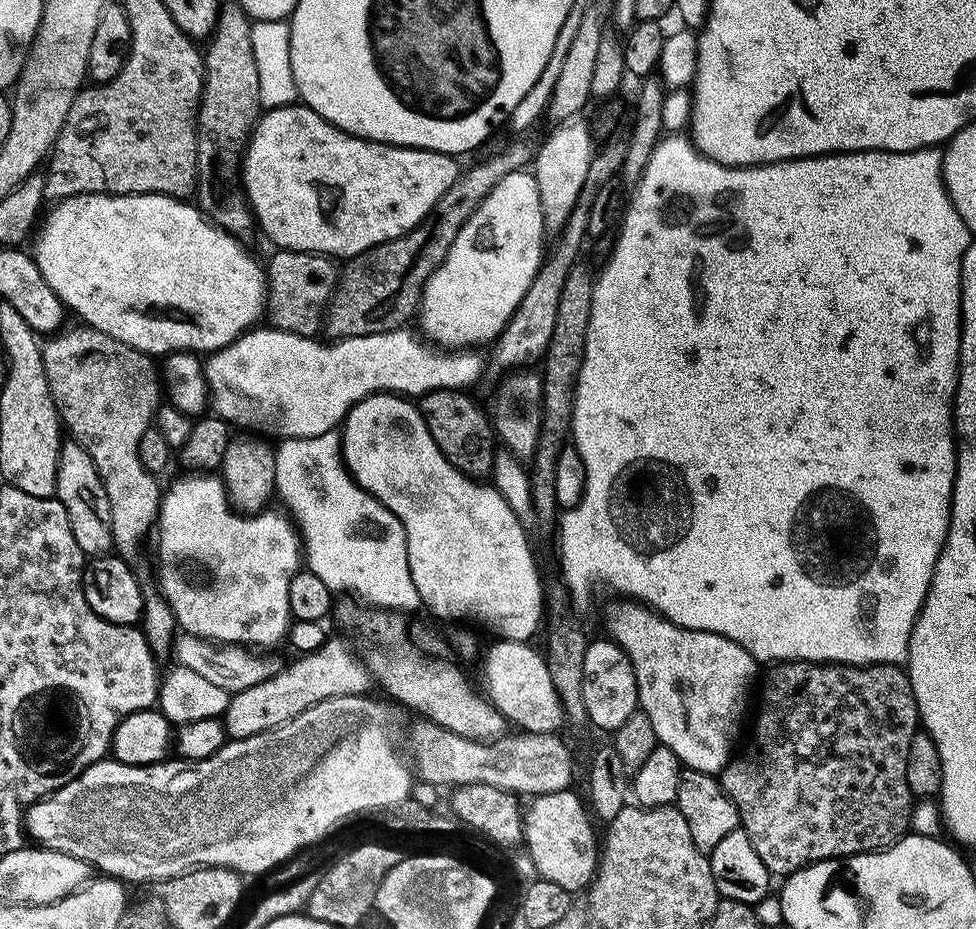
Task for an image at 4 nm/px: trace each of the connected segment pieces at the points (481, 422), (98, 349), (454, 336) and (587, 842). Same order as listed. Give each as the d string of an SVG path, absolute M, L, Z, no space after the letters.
M458 388L435 389L419 397L418 407L444 457L466 476L488 478L492 474L498 440L489 413L485 409L483 412L467 394Z
M79 326L73 332L67 332L67 330L61 330L55 334L49 335L47 339L43 341L42 351L44 354L44 373L48 379L48 385L50 386L50 394L54 398L56 403L56 411L60 413L60 418L63 427L66 429L75 443L83 446L90 454L90 458L94 458L94 466L98 470L98 474L102 478L102 482L106 486L106 498L110 502L110 514L112 515L112 542L115 551L119 555L128 558L131 557L131 552L135 550L140 544L140 539L144 535L153 531L156 523L157 516L160 515L160 502L162 499L162 484L160 484L155 475L146 470L146 466L142 462L140 457L140 443L142 442L142 434L146 434L148 428L153 427L156 412L162 407L162 399L160 400L160 392L162 396L162 372L158 367L157 361L153 357L149 356L147 352L139 352L134 350L130 346L126 346L122 342L118 342L114 338L110 338L106 334L102 334L97 328L90 328L87 326Z
M528 170L506 174L506 178L502 178L494 190L490 190L478 210L474 210L466 226L458 230L445 260L425 285L418 309L419 331L433 345L444 350L462 350L475 347L474 344L484 344L487 340L495 341L508 324L508 319L516 313L516 307L522 302L526 290L530 290L530 282L534 282L538 274L540 261L546 255L544 236L544 215L535 175Z
M573 789L546 793L533 797L522 814L524 847L535 873L571 894L587 889L595 879L599 867L600 842L590 822L591 815L585 801Z

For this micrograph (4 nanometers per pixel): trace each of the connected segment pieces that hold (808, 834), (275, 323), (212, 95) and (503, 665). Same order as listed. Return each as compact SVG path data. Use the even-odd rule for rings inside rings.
M785 660L771 665L768 677L760 688L760 709L752 724L752 741L744 753L733 755L718 779L724 793L734 802L740 815L740 827L750 838L754 850L766 862L766 870L773 877L787 878L807 864L820 860L838 860L846 856L857 856L863 852L878 852L895 844L909 831L914 797L906 782L906 758L911 739L918 731L916 711L916 689L914 681L899 664L830 664L815 660Z
M282 248L273 253L268 264L266 260L267 319L272 319L269 320L271 327L298 335L315 337L325 323L325 311L336 289L337 261L333 257L323 256L320 252L299 252L289 248Z
M239 2L221 3L216 15L216 27L207 41L208 49L203 49L204 78L198 101L198 111L194 116L194 196L198 207L213 224L231 232L237 238L244 238L254 228L252 208L244 194L243 187L237 183L242 172L242 153L252 134L256 121L262 115L262 105L258 94L258 66L254 66L253 47L250 46L250 30L253 21Z
M497 639L484 656L486 699L508 720L509 725L527 732L559 733L564 724L564 708L560 705L554 682L550 678L547 659L522 640Z

